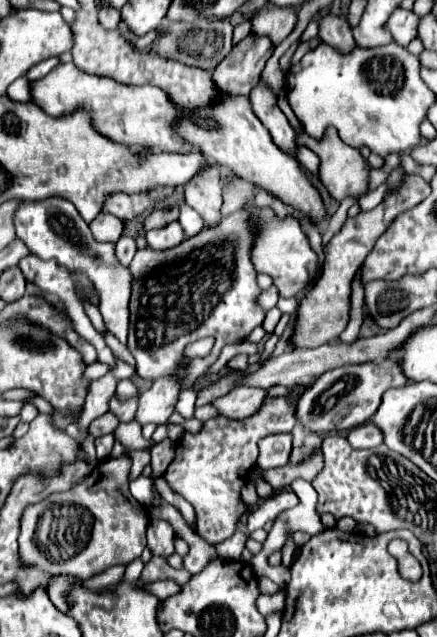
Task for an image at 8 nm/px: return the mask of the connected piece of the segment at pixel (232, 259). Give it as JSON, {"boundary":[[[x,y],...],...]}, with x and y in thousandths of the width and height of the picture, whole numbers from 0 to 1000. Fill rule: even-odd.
{"boundary":[[[538,333],[529,339],[515,339],[510,349],[497,358],[469,358],[442,374],[419,377],[410,386],[391,392],[314,392],[300,427],[304,427],[304,471],[295,480],[300,499],[295,499],[295,534],[291,546],[314,565],[314,587],[332,597],[359,597],[373,590],[410,593],[414,609],[437,609],[455,590],[469,587],[469,581],[501,562],[501,553],[515,540],[551,537],[561,527],[574,524],[579,515],[602,509],[606,490],[584,477],[584,468],[593,465],[593,449],[584,443],[584,421],[570,408],[570,389],[579,386],[579,352],[565,345],[565,333]],[[465,527],[492,531],[492,546],[483,553],[483,562],[465,565],[437,565],[428,575],[419,571],[419,549],[432,537],[446,537]]]}

